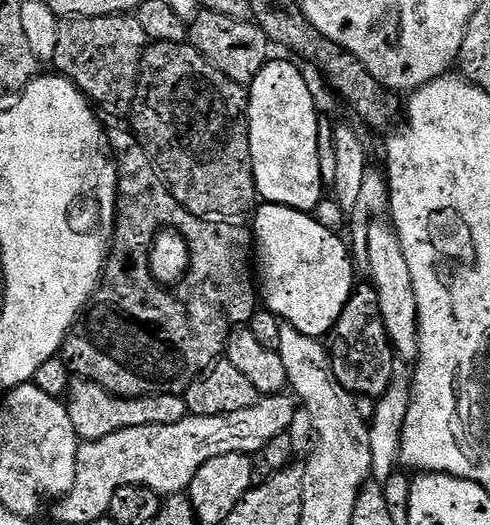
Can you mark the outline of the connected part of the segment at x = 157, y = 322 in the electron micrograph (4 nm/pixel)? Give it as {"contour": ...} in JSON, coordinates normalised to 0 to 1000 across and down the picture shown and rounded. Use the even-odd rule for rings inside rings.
{"contour":[[[218,217],[214,225],[214,246],[218,250],[218,269],[227,274],[231,299],[237,316],[243,318],[243,366],[235,385],[231,413],[235,413],[235,469],[231,461],[229,476],[222,484],[222,501],[214,510],[214,528],[200,552],[194,554],[190,570],[192,581],[176,592],[173,604],[155,619],[153,627],[137,638],[129,650],[124,680],[145,703],[147,714],[155,720],[190,724],[190,731],[206,731],[227,750],[237,750],[249,758],[278,758],[298,750],[373,750],[382,745],[408,716],[437,693],[457,680],[463,663],[463,644],[471,630],[484,621],[510,615],[524,589],[524,530],[516,520],[516,446],[510,436],[504,438],[480,419],[433,419],[422,411],[408,411],[386,404],[371,389],[349,370],[333,343],[324,322],[310,309],[308,299],[296,290],[296,282],[284,272],[269,234],[257,223],[241,217]],[[351,438],[367,446],[382,459],[384,476],[390,482],[390,499],[376,528],[365,537],[343,549],[339,543],[322,537],[308,524],[306,488],[308,465],[322,450],[327,440]]]}

